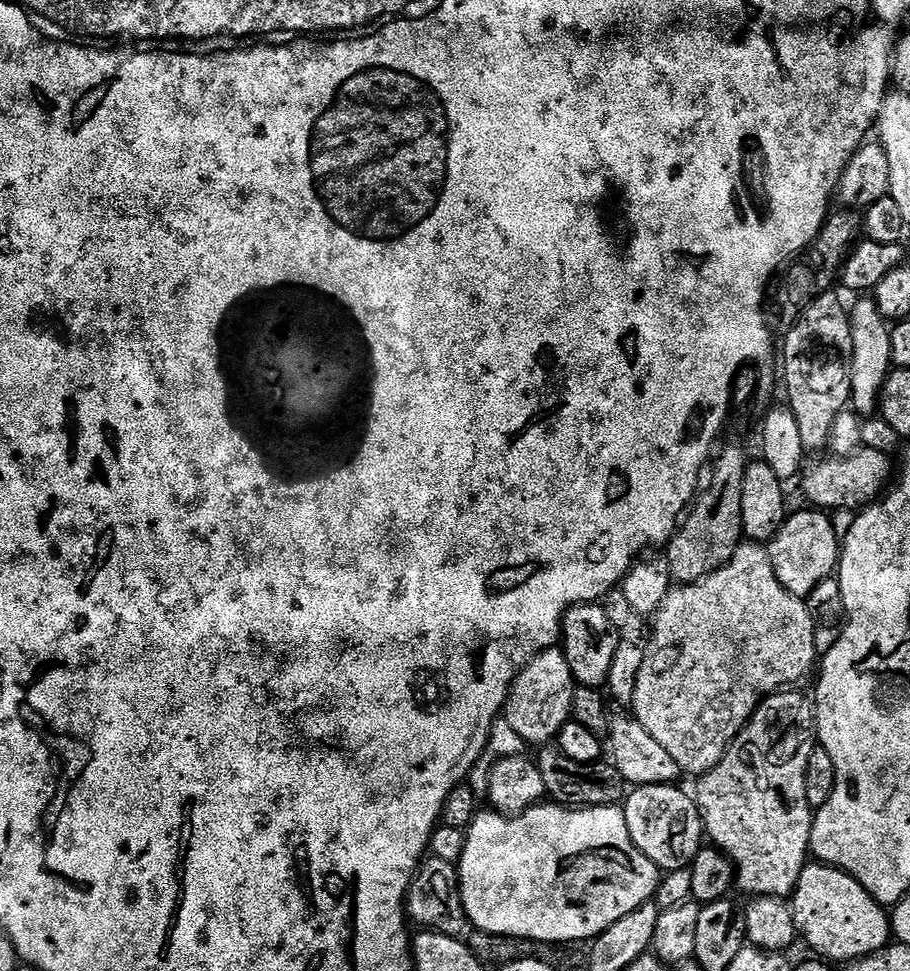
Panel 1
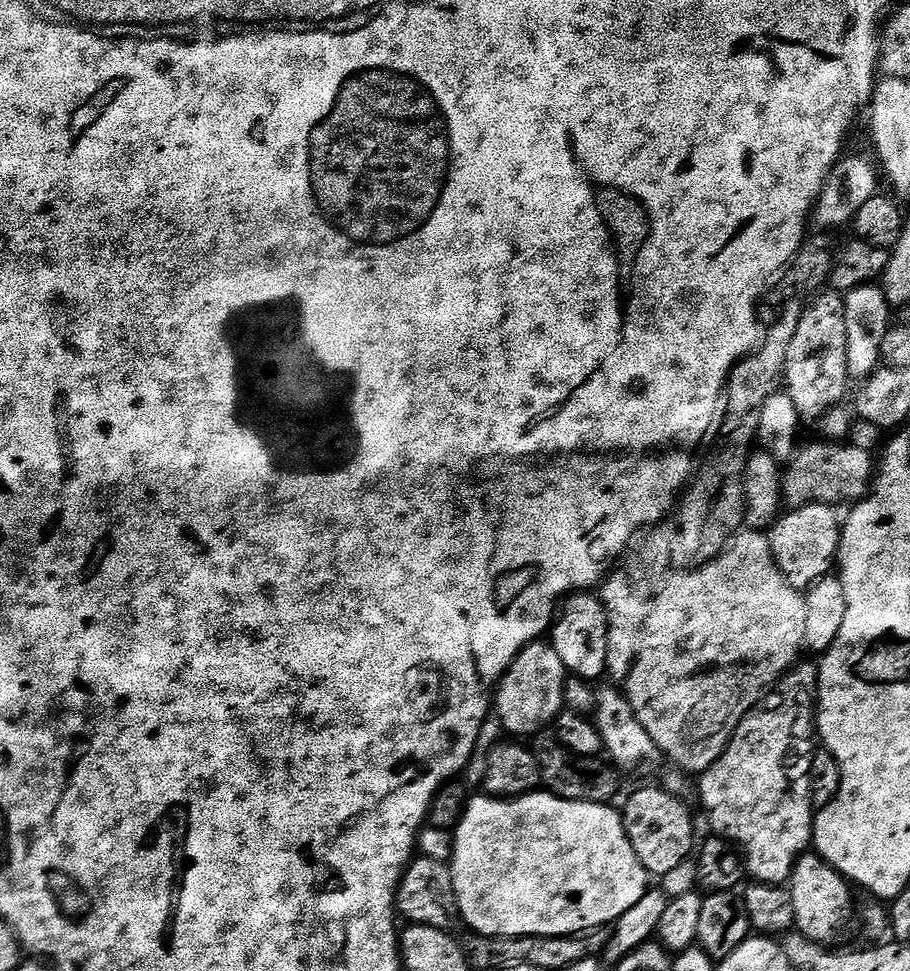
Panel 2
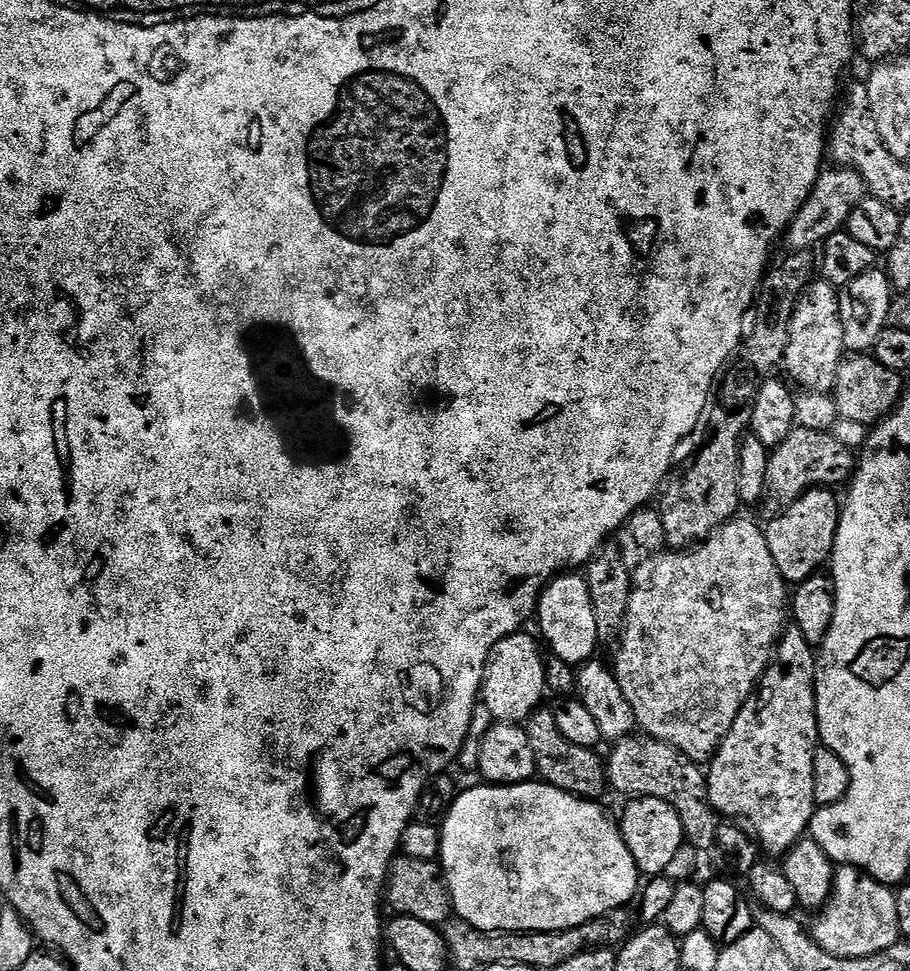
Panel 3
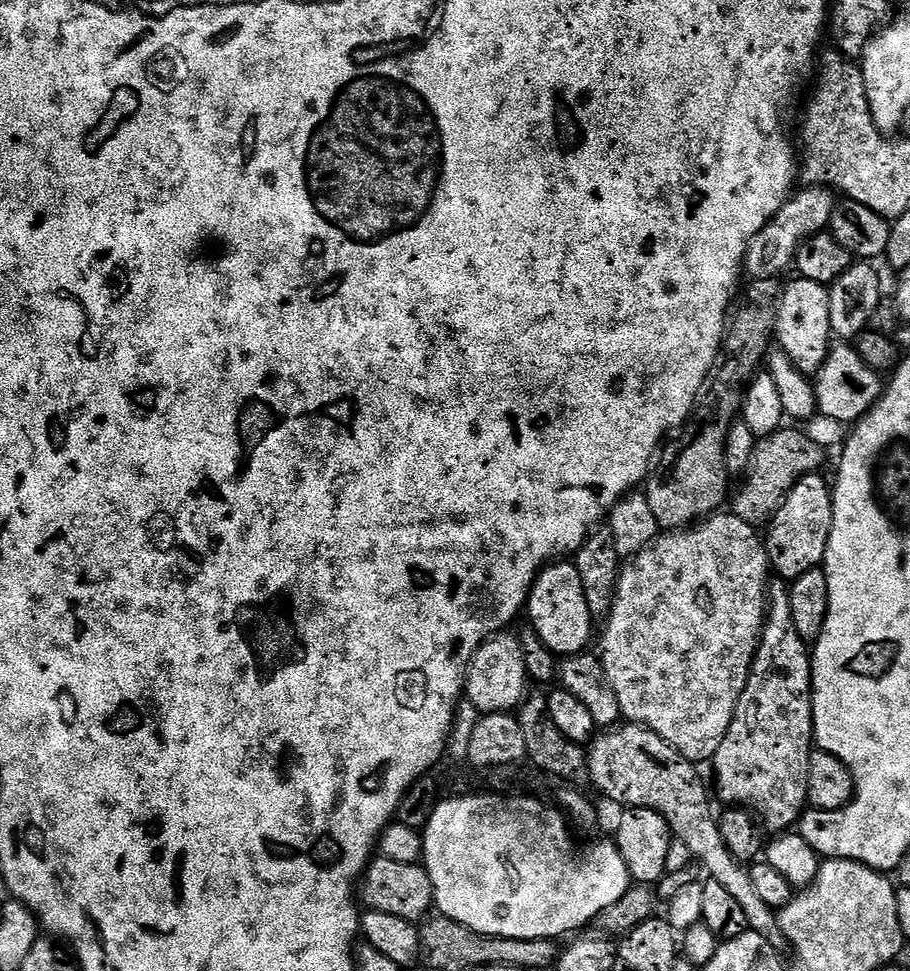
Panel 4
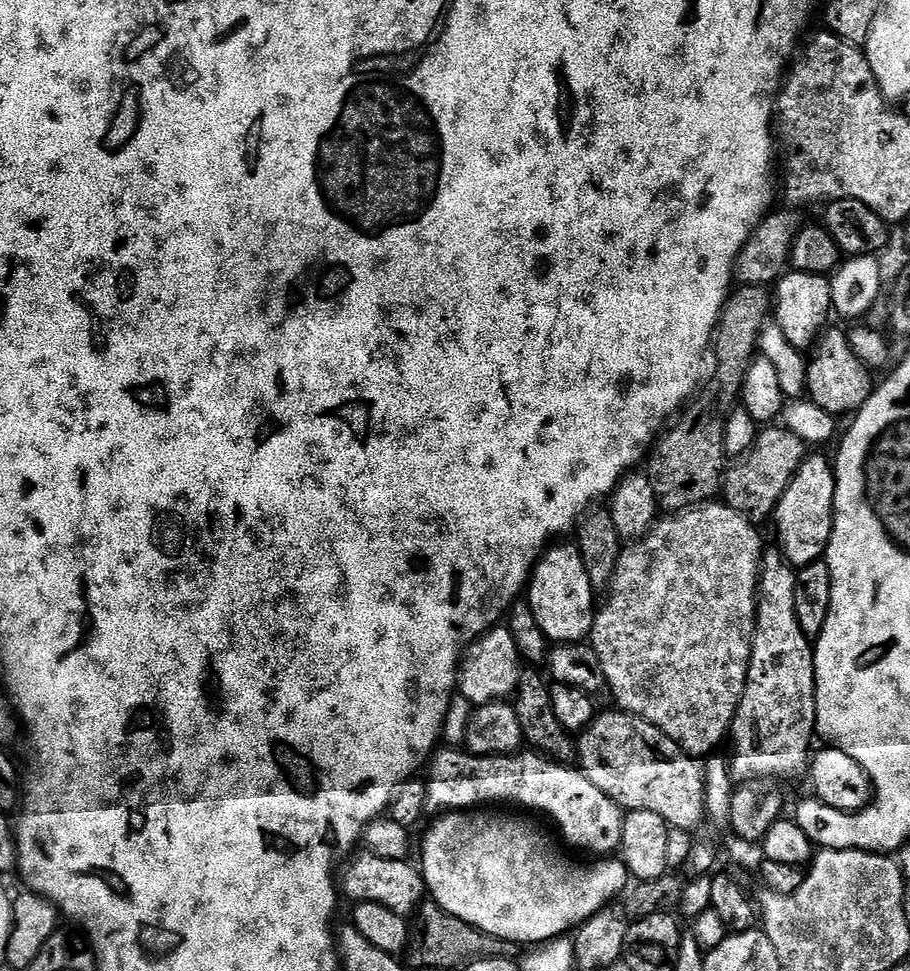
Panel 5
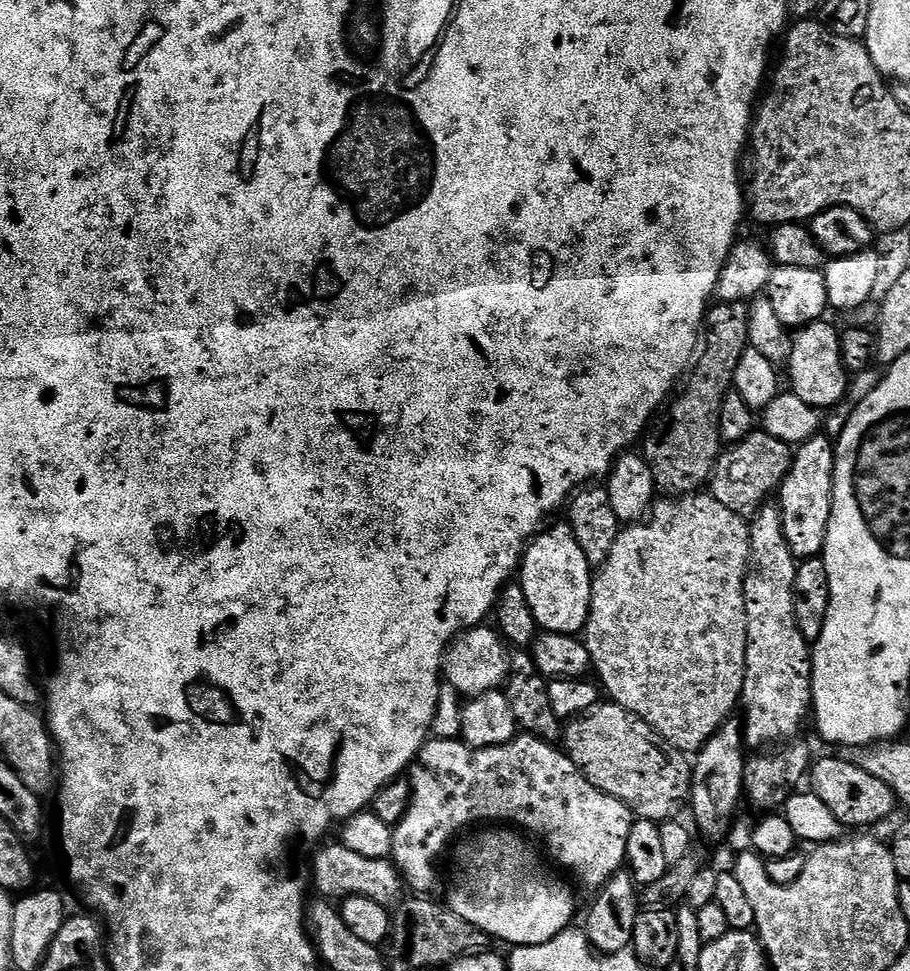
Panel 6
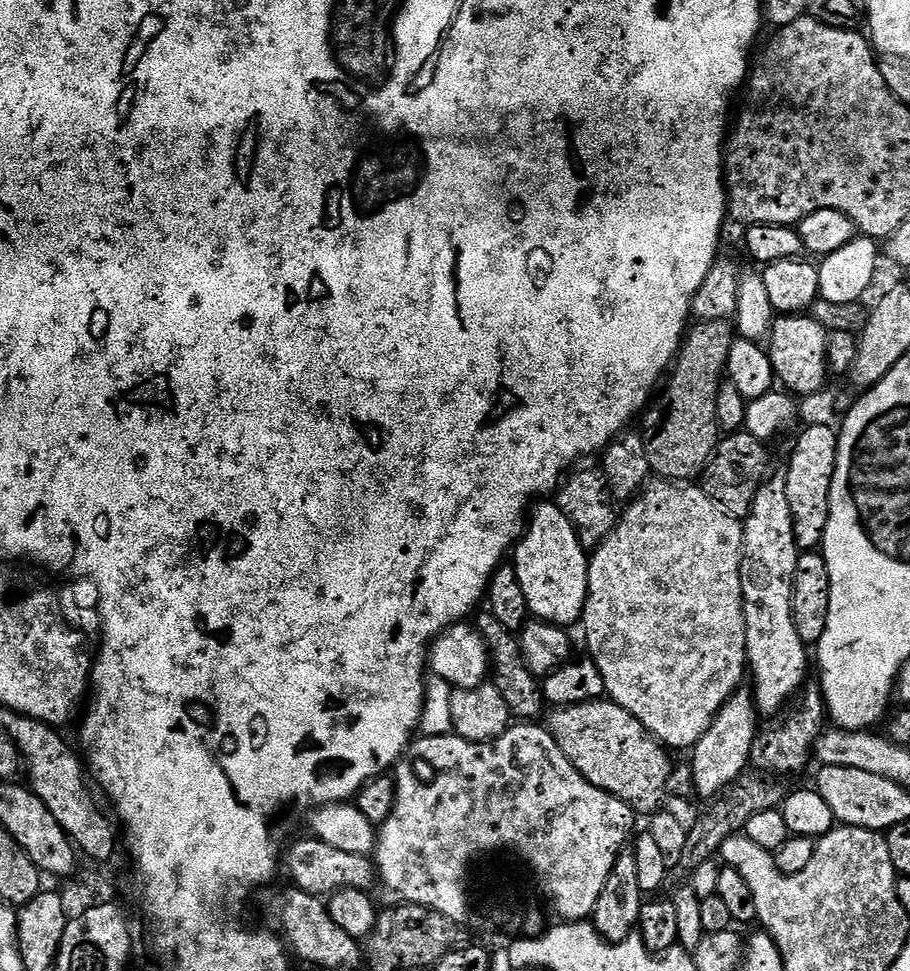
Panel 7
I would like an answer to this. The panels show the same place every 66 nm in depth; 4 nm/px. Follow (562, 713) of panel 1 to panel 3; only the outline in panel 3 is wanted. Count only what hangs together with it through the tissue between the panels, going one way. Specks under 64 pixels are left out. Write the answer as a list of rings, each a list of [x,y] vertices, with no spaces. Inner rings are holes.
[[[521,630],[513,636],[499,640],[492,648],[492,655],[484,670],[482,703],[490,710],[493,721],[502,724],[520,724],[527,721],[545,703],[544,696],[546,697],[548,687],[544,669],[546,656],[537,637],[527,636],[526,633],[527,631]]]

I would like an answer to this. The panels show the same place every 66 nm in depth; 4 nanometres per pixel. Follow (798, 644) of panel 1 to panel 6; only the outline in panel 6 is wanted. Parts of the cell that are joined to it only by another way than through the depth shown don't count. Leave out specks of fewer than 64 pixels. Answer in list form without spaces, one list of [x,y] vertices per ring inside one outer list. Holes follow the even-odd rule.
[[[689,494],[686,496],[677,496],[675,498],[660,498],[655,501],[646,518],[640,520],[639,523],[629,523],[627,526],[621,527],[618,538],[614,542],[614,550],[610,550],[610,556],[606,558],[606,562],[602,567],[595,569],[592,577],[592,609],[588,615],[588,621],[582,633],[582,639],[585,646],[590,650],[590,658],[592,659],[592,667],[595,675],[598,677],[599,683],[602,685],[603,691],[610,695],[611,703],[621,704],[626,710],[630,710],[638,718],[642,718],[646,723],[654,729],[655,732],[666,742],[670,742],[680,752],[685,754],[695,754],[700,748],[716,733],[722,725],[733,715],[732,712],[737,711],[738,705],[741,703],[744,695],[744,671],[746,670],[746,646],[748,645],[748,627],[746,626],[746,606],[744,605],[744,576],[748,573],[748,559],[752,553],[752,529],[749,521],[745,517],[734,514],[734,510],[726,510],[726,506],[722,506],[722,502],[718,502],[711,494]]]

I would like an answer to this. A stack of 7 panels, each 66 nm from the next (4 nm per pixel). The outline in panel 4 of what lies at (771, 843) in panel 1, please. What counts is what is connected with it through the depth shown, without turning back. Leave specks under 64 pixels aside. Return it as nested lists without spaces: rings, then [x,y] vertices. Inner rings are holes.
[[[776,582],[770,588],[770,607],[764,621],[764,632],[760,636],[760,648],[756,652],[752,672],[746,682],[746,690],[742,690],[742,698],[730,722],[730,730],[726,730],[726,738],[722,738],[722,746],[718,746],[714,757],[715,795],[720,795],[725,800],[725,805],[751,806],[759,810],[765,829],[772,834],[783,834],[789,831],[806,811],[808,771],[813,751],[812,652],[809,641],[804,640],[802,634],[798,634],[798,626],[794,624],[788,588],[783,583]]]

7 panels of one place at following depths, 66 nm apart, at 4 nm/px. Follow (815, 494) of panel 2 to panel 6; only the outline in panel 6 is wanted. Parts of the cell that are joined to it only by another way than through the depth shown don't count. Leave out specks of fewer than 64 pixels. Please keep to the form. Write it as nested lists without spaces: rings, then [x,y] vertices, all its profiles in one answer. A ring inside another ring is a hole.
[[[753,430],[745,440],[731,445],[716,457],[716,464],[710,473],[710,494],[722,502],[726,510],[734,510],[734,514],[751,518],[764,507],[771,497],[768,495],[779,489],[790,470],[793,455],[793,449],[786,442],[774,438],[769,432]]]

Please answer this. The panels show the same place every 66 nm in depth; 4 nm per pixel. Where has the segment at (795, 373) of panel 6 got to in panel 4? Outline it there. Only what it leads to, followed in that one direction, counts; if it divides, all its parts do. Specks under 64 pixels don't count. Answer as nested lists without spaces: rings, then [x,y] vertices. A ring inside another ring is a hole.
[[[836,342],[829,350],[823,367],[814,377],[814,387],[819,415],[838,418],[838,422],[852,426],[880,401],[886,380],[860,357],[851,343]]]

